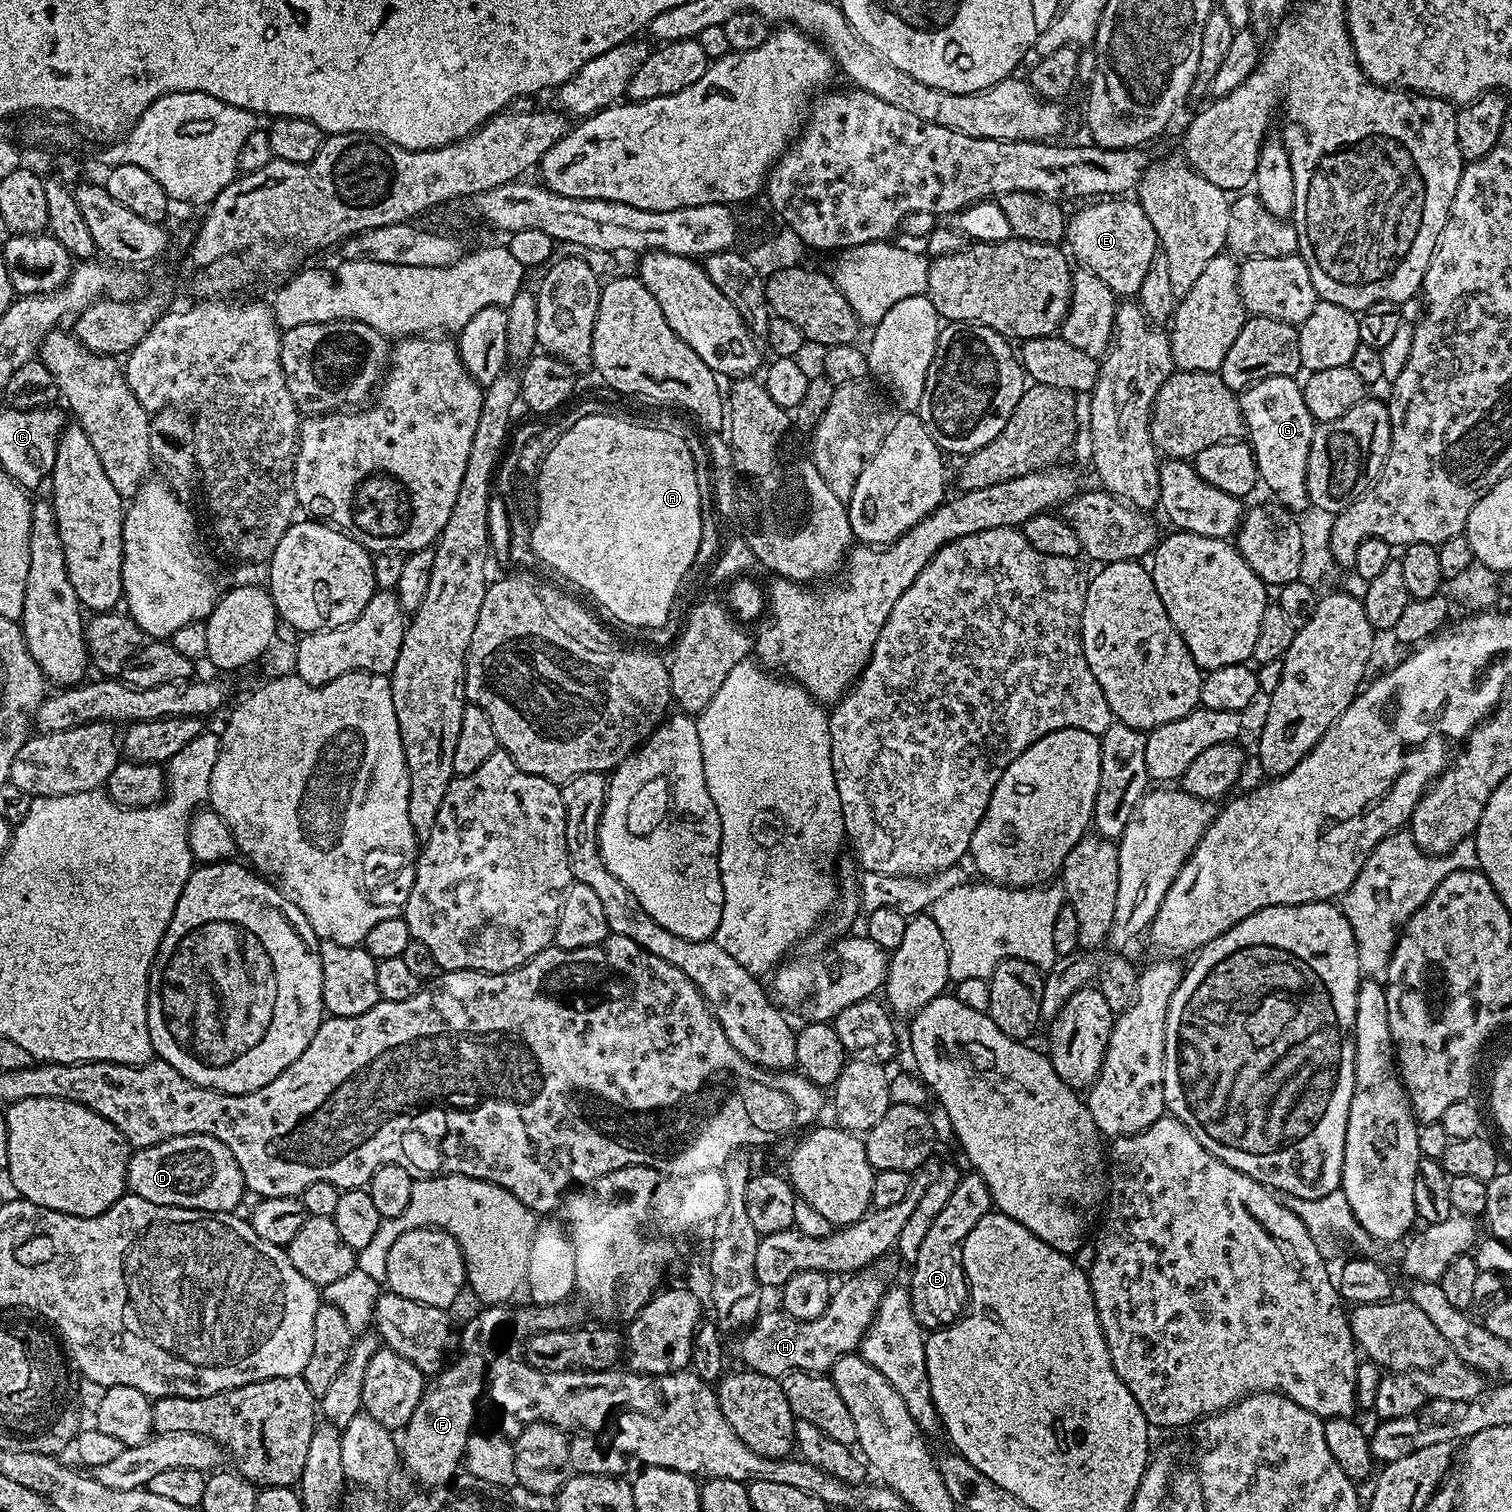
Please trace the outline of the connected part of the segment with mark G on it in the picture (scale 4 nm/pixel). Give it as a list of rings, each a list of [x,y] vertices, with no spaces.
[[[1275,376],[1262,378],[1257,384],[1252,384],[1239,393],[1240,412],[1244,415],[1247,443],[1251,444],[1252,452],[1256,456],[1256,471],[1259,479],[1270,486],[1275,503],[1281,504],[1293,514],[1300,514],[1305,507],[1309,507],[1306,474],[1308,473],[1308,455],[1310,442],[1314,438],[1317,421],[1313,420],[1310,410],[1306,410],[1304,389],[1299,379],[1291,376]]]

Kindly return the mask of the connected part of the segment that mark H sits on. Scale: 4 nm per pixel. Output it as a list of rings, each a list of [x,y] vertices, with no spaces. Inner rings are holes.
[[[872,1270],[847,1277],[844,1285],[837,1287],[832,1294],[832,1301],[818,1318],[799,1320],[789,1312],[761,1311],[756,1321],[747,1329],[740,1340],[740,1360],[745,1369],[783,1378],[790,1372],[827,1373],[838,1362],[840,1356],[851,1356],[857,1351],[876,1316],[878,1306],[886,1291],[883,1284]]]

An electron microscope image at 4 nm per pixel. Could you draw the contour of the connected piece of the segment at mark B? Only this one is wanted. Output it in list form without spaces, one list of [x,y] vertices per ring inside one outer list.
[[[975,1174],[961,1175],[958,1186],[954,1186],[954,1194],[942,1206],[938,1213],[938,1218],[934,1218],[934,1223],[930,1225],[930,1231],[926,1233],[926,1239],[922,1242],[922,1247],[918,1250],[918,1258],[911,1261],[912,1284],[907,1285],[910,1294],[910,1306],[914,1310],[914,1318],[925,1330],[939,1330],[949,1328],[957,1320],[965,1315],[970,1304],[970,1289],[968,1279],[964,1273],[964,1259],[962,1258],[962,1247],[960,1243],[978,1226],[978,1218],[982,1218],[986,1213],[993,1211],[992,1195],[986,1186],[986,1182],[981,1176]]]

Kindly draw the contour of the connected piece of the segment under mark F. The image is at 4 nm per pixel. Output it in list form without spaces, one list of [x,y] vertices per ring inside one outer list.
[[[484,1306],[481,1312],[476,1312],[461,1327],[458,1332],[458,1351],[454,1359],[444,1365],[444,1369],[435,1373],[427,1381],[418,1406],[414,1406],[414,1414],[410,1414],[410,1422],[402,1429],[402,1464],[408,1467],[408,1472],[429,1489],[439,1488],[449,1483],[457,1475],[464,1459],[464,1451],[468,1445],[468,1437],[473,1435],[472,1423],[476,1420],[476,1403],[486,1392],[486,1377],[488,1369],[498,1355],[496,1347],[500,1344],[500,1335],[506,1332],[510,1324],[510,1312],[504,1306]]]

